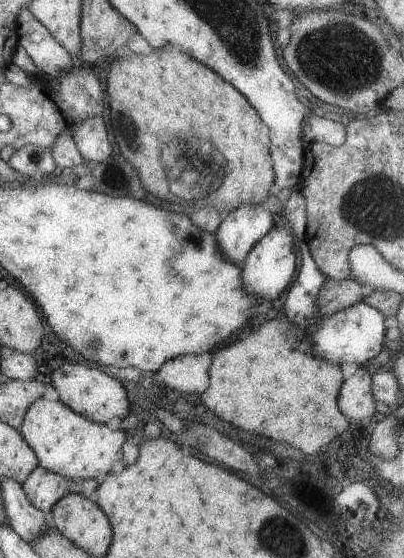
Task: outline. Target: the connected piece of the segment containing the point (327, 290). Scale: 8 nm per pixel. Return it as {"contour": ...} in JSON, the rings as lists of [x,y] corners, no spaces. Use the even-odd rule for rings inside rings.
{"contour":[[[325,277],[315,303],[320,315],[327,316],[360,301],[365,293],[364,287],[350,278],[335,280]]]}

